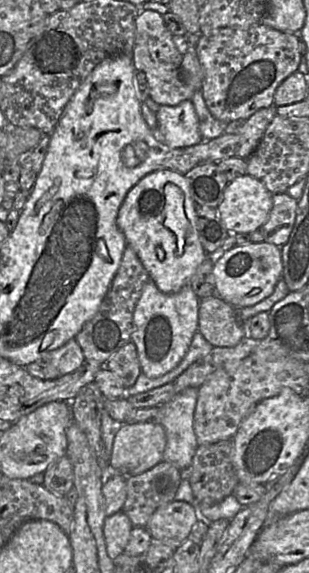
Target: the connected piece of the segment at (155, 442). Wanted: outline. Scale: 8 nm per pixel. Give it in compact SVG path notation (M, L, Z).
M157 421L122 424L110 455L113 472L128 477L153 468L164 460L167 437Z

